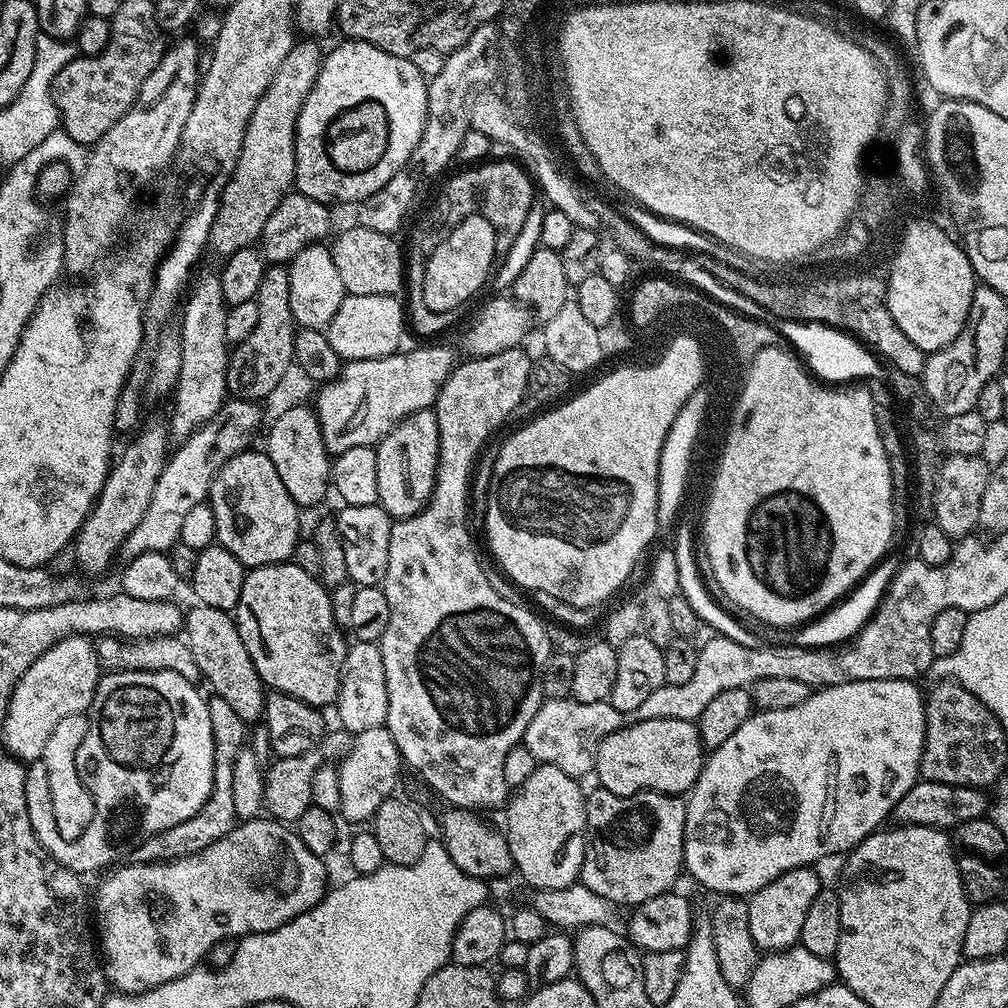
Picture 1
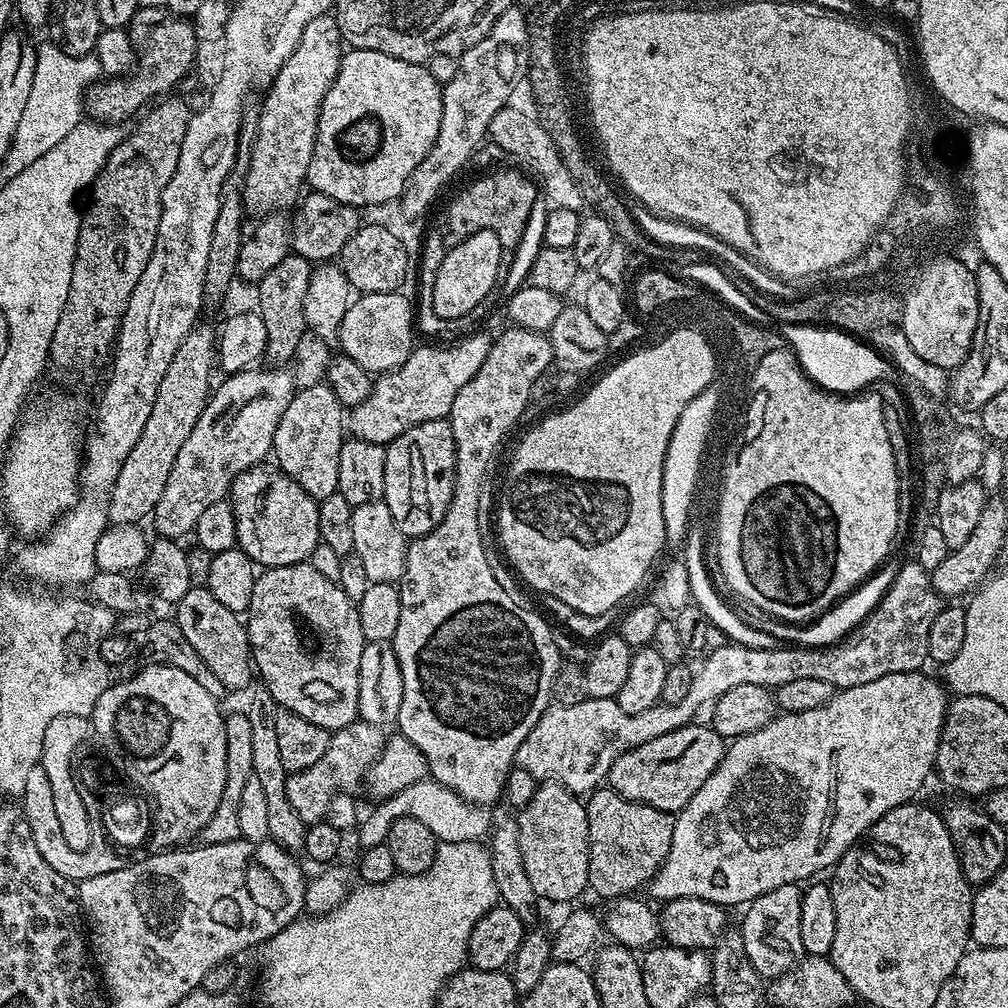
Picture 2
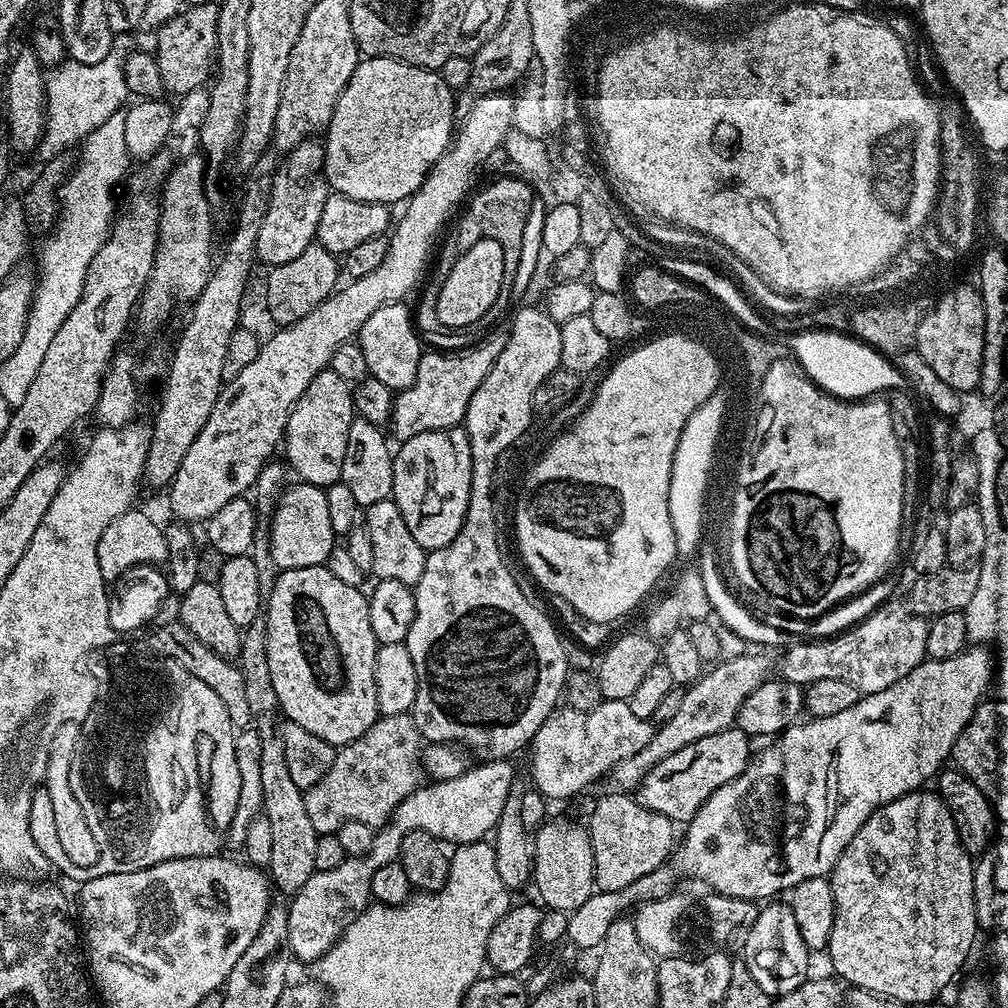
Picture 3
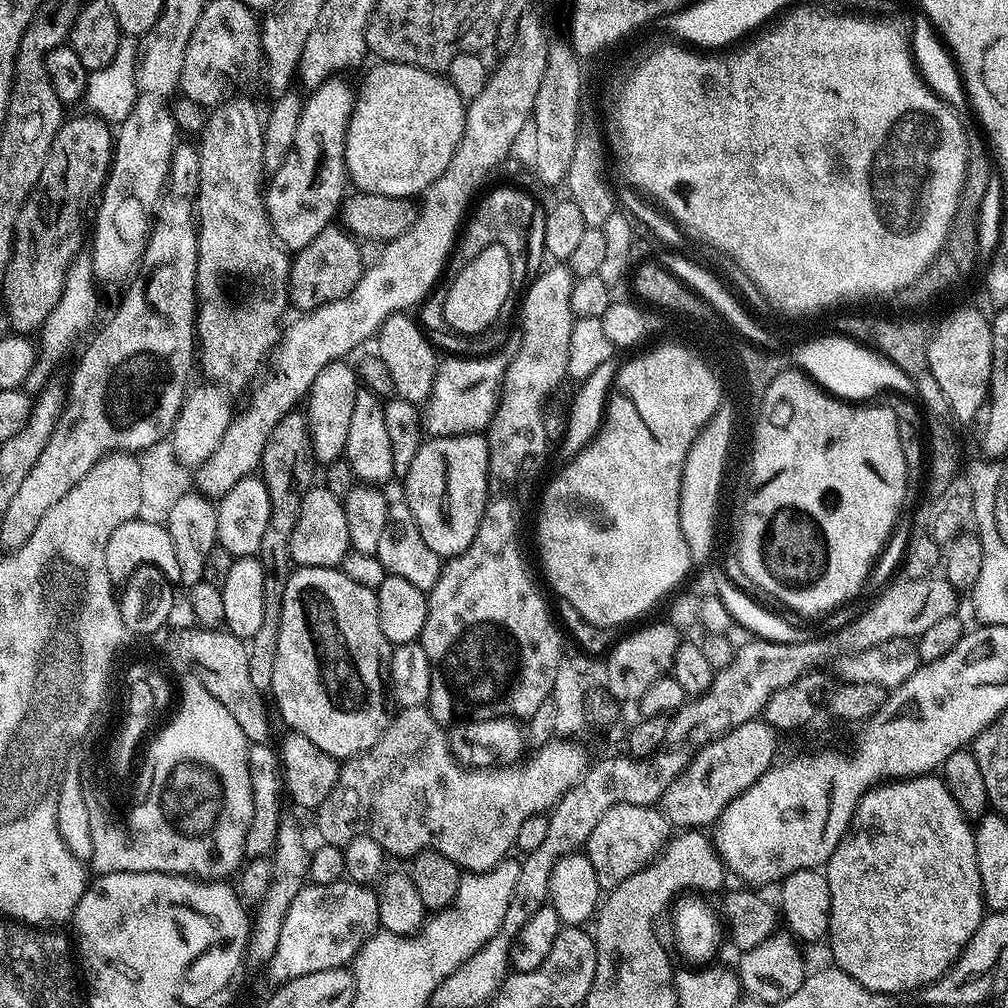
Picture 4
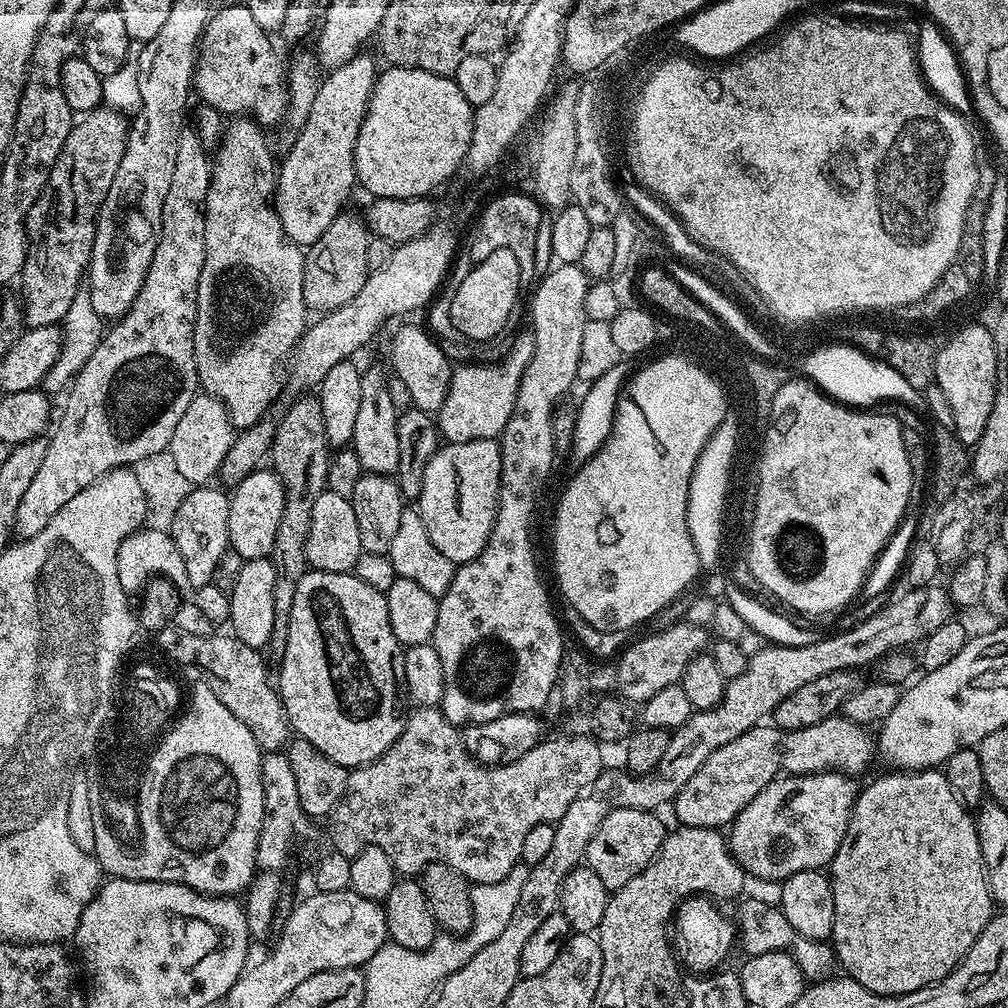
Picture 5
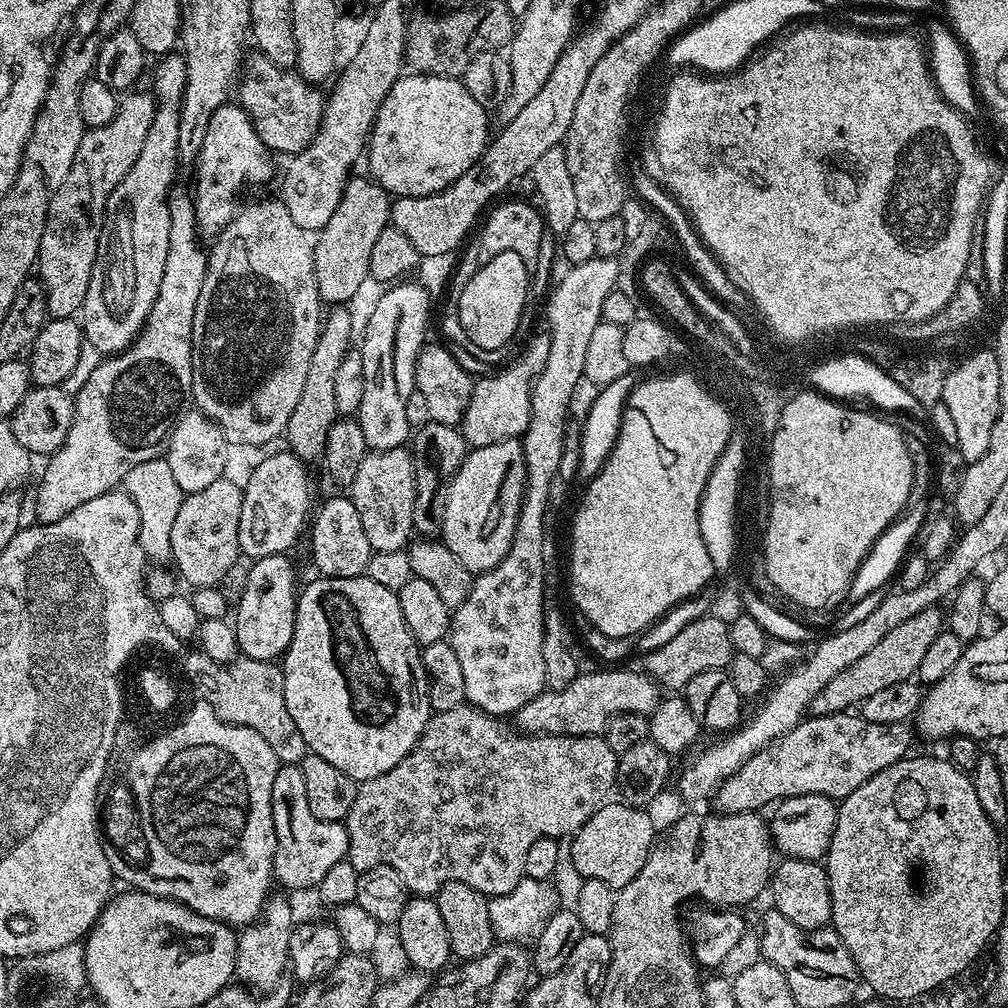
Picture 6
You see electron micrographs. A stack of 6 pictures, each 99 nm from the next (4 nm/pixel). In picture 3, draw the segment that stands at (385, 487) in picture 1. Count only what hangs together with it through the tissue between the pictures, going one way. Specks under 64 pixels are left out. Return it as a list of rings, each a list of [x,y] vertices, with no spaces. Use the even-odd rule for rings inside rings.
[[[463,427],[430,430],[426,434],[414,434],[414,438],[403,441],[395,449],[392,457],[392,494],[390,499],[402,510],[402,519],[410,526],[410,534],[425,550],[441,548],[454,538],[458,538],[458,530],[462,530],[466,510],[470,502],[470,486],[472,485],[472,463],[470,462],[470,438]]]

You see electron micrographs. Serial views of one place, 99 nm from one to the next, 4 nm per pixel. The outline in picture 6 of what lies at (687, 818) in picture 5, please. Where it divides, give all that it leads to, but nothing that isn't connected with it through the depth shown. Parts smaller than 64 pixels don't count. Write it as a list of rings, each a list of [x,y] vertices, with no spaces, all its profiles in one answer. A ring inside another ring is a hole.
[[[859,714],[809,715],[794,730],[742,762],[734,774],[720,783],[714,793],[715,811],[754,812],[763,809],[763,804],[772,806],[787,796],[805,796],[811,792],[839,802],[874,778],[874,774],[905,759],[913,751],[912,736],[913,729],[907,723],[866,722]]]

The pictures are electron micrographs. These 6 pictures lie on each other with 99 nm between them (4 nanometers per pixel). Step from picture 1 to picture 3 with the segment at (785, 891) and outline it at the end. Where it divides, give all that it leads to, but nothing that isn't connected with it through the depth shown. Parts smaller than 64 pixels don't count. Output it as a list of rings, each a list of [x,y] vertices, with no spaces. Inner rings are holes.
[[[776,898],[760,908],[758,918],[754,918],[754,927],[746,938],[746,946],[742,953],[744,965],[762,990],[766,990],[769,998],[790,994],[798,986],[809,979],[808,959],[810,953],[806,942],[802,942],[802,934],[798,934],[798,922],[794,919],[791,903]]]

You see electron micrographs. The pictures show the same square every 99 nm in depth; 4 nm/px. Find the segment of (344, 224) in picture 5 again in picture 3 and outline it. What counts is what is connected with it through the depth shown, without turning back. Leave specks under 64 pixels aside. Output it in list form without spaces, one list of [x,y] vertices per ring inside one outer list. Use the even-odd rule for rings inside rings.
[[[313,242],[291,262],[282,262],[271,269],[268,285],[264,288],[264,300],[276,326],[287,326],[306,318],[319,304],[337,291],[336,279],[342,276],[342,264],[330,250]]]

